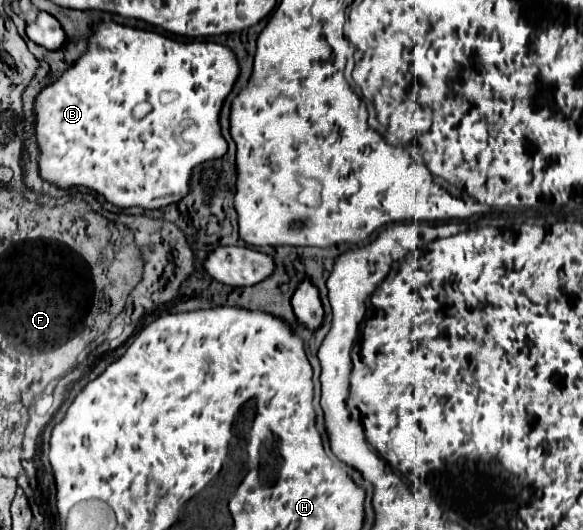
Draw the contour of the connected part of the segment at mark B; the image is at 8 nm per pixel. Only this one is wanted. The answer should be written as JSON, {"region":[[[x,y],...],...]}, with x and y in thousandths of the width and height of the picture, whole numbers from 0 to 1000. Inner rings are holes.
{"region":[[[170,40],[163,55],[156,55],[156,66],[149,74],[149,92],[146,100],[118,126],[111,130],[98,149],[81,157],[63,183],[57,187],[57,217],[60,217],[60,255],[63,255],[63,277],[67,277],[67,296],[63,296],[63,315],[67,315],[67,334],[101,357],[122,357],[122,353],[149,353],[170,368],[180,372],[184,383],[197,387],[201,394],[225,394],[225,391],[242,391],[242,394],[273,394],[293,383],[307,383],[321,364],[324,364],[324,342],[328,326],[334,315],[379,300],[389,289],[389,266],[379,255],[379,236],[376,236],[376,213],[383,202],[386,183],[396,175],[400,157],[407,153],[413,126],[407,119],[407,108],[400,92],[393,92],[383,81],[372,77],[310,77],[297,74],[290,66],[269,62],[269,58],[252,58],[252,55],[235,55],[221,47],[201,47],[194,40]],[[242,191],[259,194],[259,213],[252,213],[245,225],[228,221],[228,202]]]}

